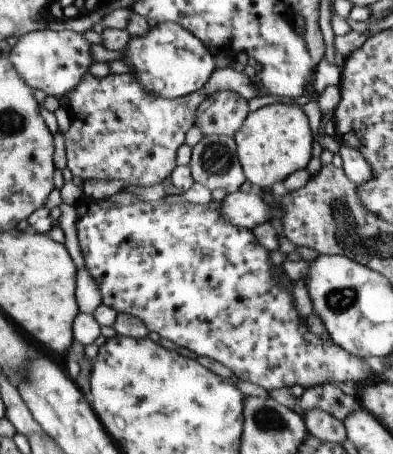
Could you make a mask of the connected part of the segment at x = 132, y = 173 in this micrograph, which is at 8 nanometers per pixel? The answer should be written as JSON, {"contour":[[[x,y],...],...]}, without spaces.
{"contour":[[[235,68],[216,69],[203,89],[177,99],[149,93],[131,72],[103,78],[88,73],[67,95],[71,120],[65,134],[67,175],[82,180],[117,179],[146,188],[158,186],[170,179],[177,167],[177,151],[185,143],[187,131],[195,126],[201,103],[223,90],[237,92],[246,100],[263,95],[246,72]]]}

